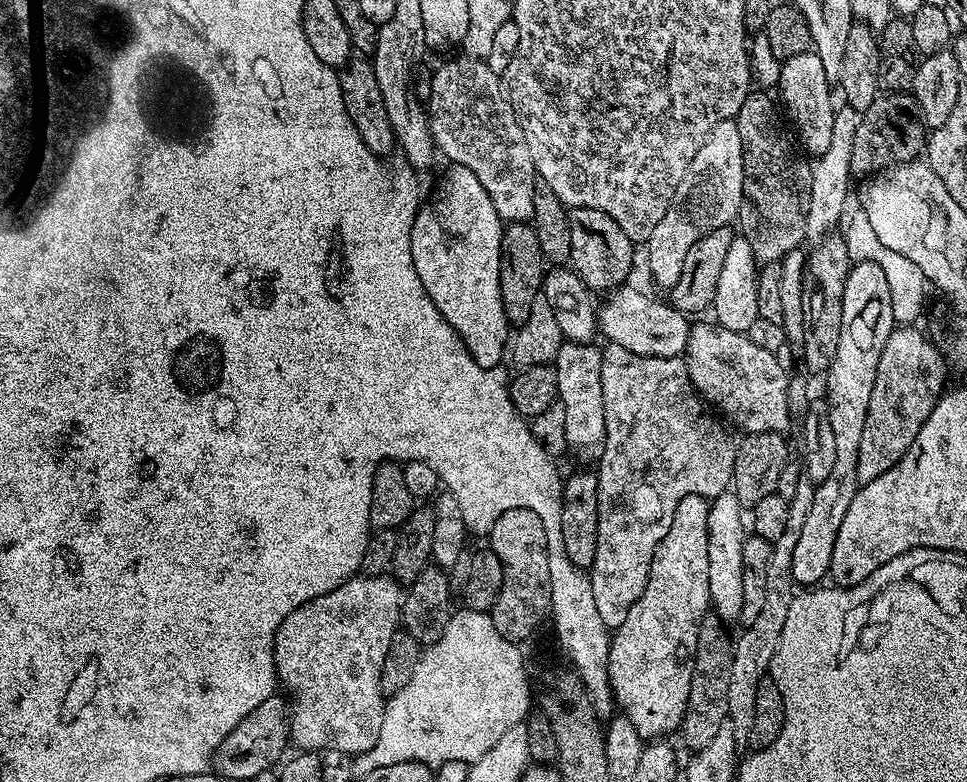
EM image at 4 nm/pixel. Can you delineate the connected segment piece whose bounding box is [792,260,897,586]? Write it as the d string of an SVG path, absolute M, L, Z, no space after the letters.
M869 260L853 263L848 269L846 290L842 294L842 330L838 334L838 354L834 354L834 362L828 367L828 392L826 399L830 426L834 430L835 461L834 470L830 470L830 478L815 485L814 502L810 502L810 510L806 514L806 522L802 522L802 534L798 534L798 542L794 546L792 559L792 579L800 586L816 586L820 580L829 575L830 558L834 554L834 541L838 539L838 529L842 527L842 518L846 518L846 510L850 510L850 502L854 502L856 489L860 487L858 478L858 444L862 439L862 428L866 421L866 410L869 409L870 394L873 393L874 380L878 375L878 362L882 348L886 344L892 330L897 327L890 298L890 282L886 282L886 274L882 274L882 266Z

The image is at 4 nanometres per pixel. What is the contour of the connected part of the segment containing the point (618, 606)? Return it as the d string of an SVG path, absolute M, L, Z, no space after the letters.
M605 343L602 348L602 402L606 410L606 442L596 472L598 542L590 579L598 615L608 629L614 630L626 622L630 606L642 598L654 550L658 542L666 538L678 502L690 494L715 498L731 489L737 441L731 440L727 430L711 416L713 413L690 382L688 367L680 356L643 356L617 344Z

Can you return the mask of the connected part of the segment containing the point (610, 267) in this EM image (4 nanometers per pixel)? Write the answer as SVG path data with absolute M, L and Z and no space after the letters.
M568 208L568 221L572 271L578 273L582 282L586 282L586 286L596 294L623 285L627 281L624 279L632 272L634 242L624 233L622 226L618 226L610 214L593 208Z

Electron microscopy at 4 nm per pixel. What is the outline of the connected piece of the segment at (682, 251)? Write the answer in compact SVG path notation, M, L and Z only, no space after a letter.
M735 119L718 122L718 126L714 126L714 130L710 130L702 142L698 154L694 154L686 174L682 174L678 182L678 190L674 190L674 198L670 198L670 206L666 206L666 214L662 214L662 219L658 221L658 226L654 226L646 242L648 272L658 287L670 290L676 285L682 275L682 262L686 262L686 253L690 246L694 246L694 242L698 242L698 238L715 228L731 225L737 219L743 201L743 154L742 135L738 132Z

